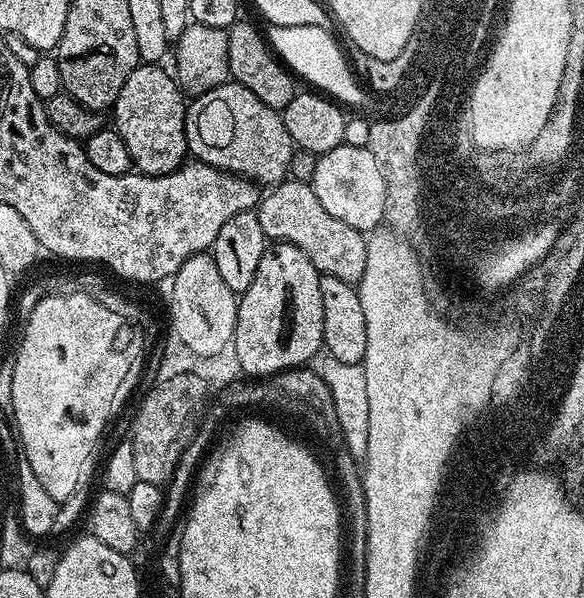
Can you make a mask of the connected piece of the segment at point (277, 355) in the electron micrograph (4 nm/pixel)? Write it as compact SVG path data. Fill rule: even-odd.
M271 242L264 257L260 257L260 266L256 277L246 291L241 292L238 300L238 320L234 331L234 345L239 355L241 370L250 377L269 377L301 368L309 364L313 355L323 350L324 344L324 305L320 301L320 273L291 243Z

